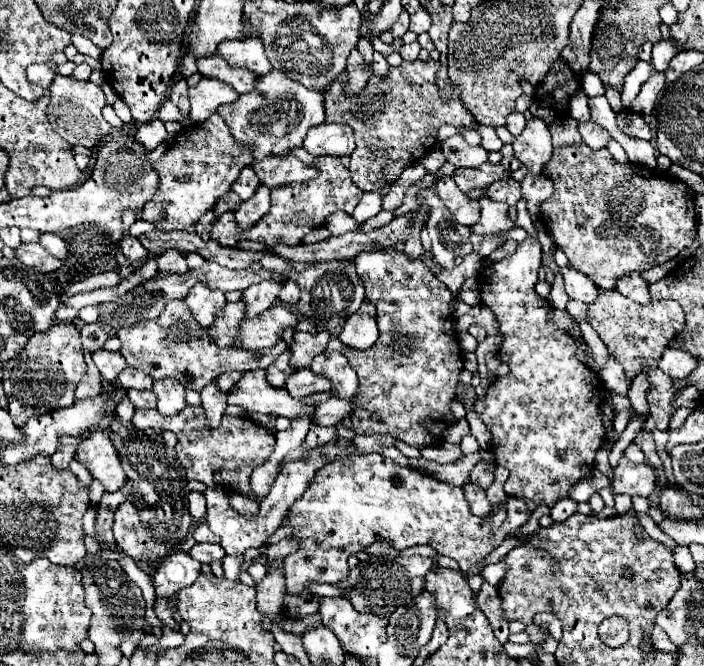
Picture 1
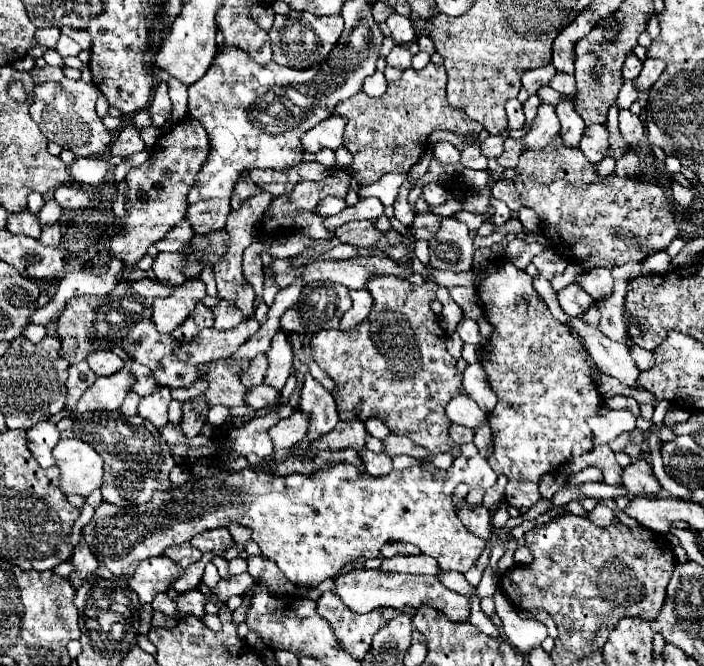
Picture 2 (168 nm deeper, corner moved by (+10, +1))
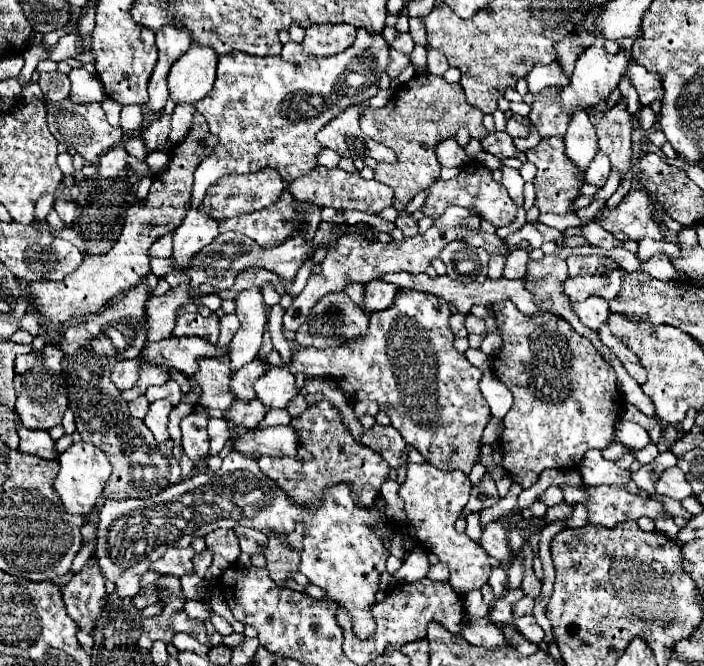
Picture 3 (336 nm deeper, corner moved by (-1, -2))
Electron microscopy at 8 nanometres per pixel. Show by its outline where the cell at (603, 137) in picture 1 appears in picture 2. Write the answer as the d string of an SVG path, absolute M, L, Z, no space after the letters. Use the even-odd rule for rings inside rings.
M591 125L585 129L585 135L579 143L579 149L589 159L589 163L599 163L605 157L605 151L609 147L609 133L603 125Z

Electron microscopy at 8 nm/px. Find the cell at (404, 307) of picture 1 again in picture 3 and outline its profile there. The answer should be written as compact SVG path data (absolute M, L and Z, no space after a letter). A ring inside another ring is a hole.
M400 290L388 310L370 316L368 332L346 340L336 348L300 348L294 352L290 370L294 374L314 374L332 378L350 402L374 400L392 420L392 426L402 434L406 444L414 446L428 464L440 470L462 470L470 474L472 464L480 454L480 436L490 418L490 408L480 392L482 372L474 368L464 354L454 348L454 334L448 326L450 310L444 299L417 290Z

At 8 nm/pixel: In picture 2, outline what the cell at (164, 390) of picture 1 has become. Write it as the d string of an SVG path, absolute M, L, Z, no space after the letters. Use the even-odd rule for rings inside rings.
M159 387L153 395L147 395L139 403L139 417L155 425L157 429L167 425L167 407L171 401L169 387Z

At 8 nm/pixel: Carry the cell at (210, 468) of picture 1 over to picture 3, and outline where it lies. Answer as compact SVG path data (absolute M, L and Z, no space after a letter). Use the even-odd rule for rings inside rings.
M296 396L288 406L286 406L286 412L290 414L290 418L294 420L294 418L298 418L304 410L306 410L306 400L304 400L304 396Z

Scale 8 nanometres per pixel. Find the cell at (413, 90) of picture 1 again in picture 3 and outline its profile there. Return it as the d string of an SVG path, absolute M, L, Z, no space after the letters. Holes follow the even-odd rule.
M416 74L416 78L412 78L410 82L398 86L394 96L382 108L364 106L364 112L360 116L362 132L372 140L390 146L398 156L396 164L378 162L374 170L374 180L394 190L396 210L404 210L406 204L420 190L428 188L434 180L438 180L440 162L436 158L436 146L442 140L456 136L460 128L466 128L470 136L478 140L482 140L484 134L488 134L486 126L482 124L482 116L484 114L476 106L470 106L466 102L460 84L450 84L442 76L434 74Z

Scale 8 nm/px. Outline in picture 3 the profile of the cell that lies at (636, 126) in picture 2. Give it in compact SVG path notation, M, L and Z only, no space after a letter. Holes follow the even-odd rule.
M644 106L644 108L638 112L638 124L640 124L646 132L652 132L652 130L654 130L654 122L656 122L654 112L652 112L648 106Z

